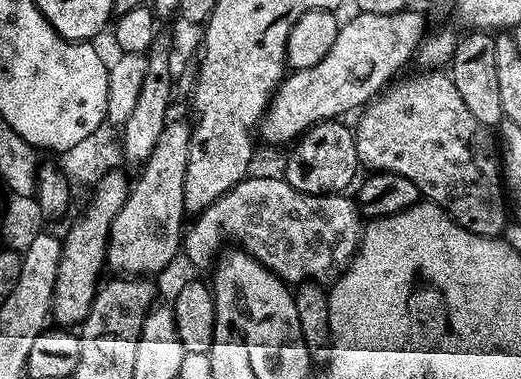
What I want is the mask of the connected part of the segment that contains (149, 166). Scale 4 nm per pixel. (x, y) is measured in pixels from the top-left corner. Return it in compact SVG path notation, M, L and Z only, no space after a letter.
M168 122L153 153L142 164L139 180L130 184L127 200L107 235L106 266L119 277L155 277L178 256L185 234L185 169L189 161L191 127Z

